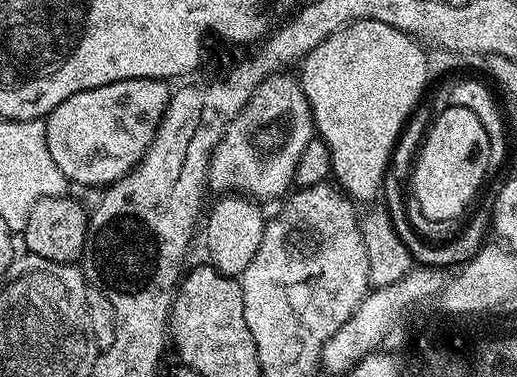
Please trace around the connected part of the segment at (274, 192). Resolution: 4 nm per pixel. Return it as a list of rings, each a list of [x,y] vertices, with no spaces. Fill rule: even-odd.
[[[277,73],[253,94],[252,99],[240,109],[240,113],[231,119],[232,122],[223,127],[220,141],[212,149],[208,160],[208,176],[206,186],[209,191],[217,190],[220,196],[247,196],[252,200],[260,198],[276,198],[287,195],[296,181],[296,169],[306,152],[306,148],[314,141],[314,123],[312,109],[300,87],[299,77]]]

